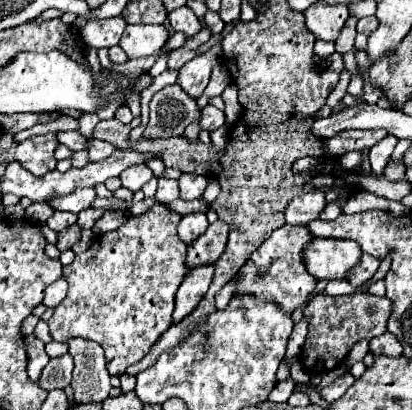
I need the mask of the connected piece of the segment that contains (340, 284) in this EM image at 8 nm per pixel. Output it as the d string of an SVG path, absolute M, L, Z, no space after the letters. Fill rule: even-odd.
M332 280L329 281L325 290L325 294L329 296L338 296L338 295L345 295L345 294L352 294L357 291L362 291L363 286L365 283L359 287L353 287L347 280Z

